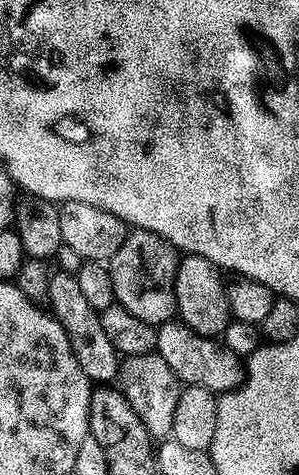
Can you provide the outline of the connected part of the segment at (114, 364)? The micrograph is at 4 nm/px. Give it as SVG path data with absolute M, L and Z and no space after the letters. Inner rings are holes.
M60 269L52 272L49 276L45 302L46 305L51 305L60 328L67 333L66 345L73 352L73 356L77 356L77 364L81 364L81 372L85 372L85 376L92 384L114 383L119 376L121 355L117 352L117 348L113 348L105 328L101 328L100 311L95 310L89 304L89 300L85 300L85 292L79 283L79 275Z

